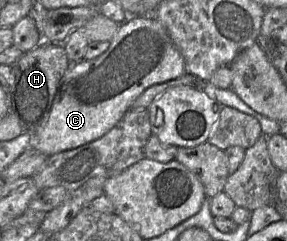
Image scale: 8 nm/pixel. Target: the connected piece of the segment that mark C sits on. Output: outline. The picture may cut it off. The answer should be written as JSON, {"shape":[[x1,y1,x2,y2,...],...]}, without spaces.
{"shape":[[129,16,120,24,109,48,93,60,71,63,61,78,47,122,33,135,33,147,46,156,75,149,101,138,132,108,133,102,149,87,182,77,186,73,183,57,165,28,153,16]]}

